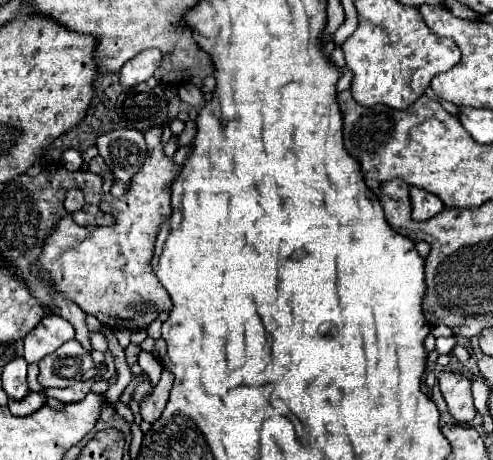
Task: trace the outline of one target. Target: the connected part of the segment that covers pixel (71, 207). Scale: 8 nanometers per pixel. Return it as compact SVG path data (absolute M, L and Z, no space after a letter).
M69 190L69 192L67 192L67 200L65 200L65 208L69 210L67 220L69 220L69 216L71 216L75 210L81 210L81 206L83 206L83 194L81 194L79 190Z

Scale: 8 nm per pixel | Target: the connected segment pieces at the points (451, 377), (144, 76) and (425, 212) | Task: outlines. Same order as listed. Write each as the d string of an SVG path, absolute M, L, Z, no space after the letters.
M441 372L439 388L441 388L441 394L443 394L447 406L449 406L451 416L457 422L469 422L475 418L477 410L473 406L469 378L465 378L461 374L453 374L453 372Z
M157 48L143 50L143 52L139 52L139 56L125 62L125 66L119 72L119 82L123 86L135 86L135 84L147 82L153 76L153 72L157 70L159 62L161 62L161 50L157 50Z
M411 188L411 218L415 222L419 220L429 220L435 214L439 214L443 210L441 200L437 200L437 196L429 194L429 192L421 192L419 188Z

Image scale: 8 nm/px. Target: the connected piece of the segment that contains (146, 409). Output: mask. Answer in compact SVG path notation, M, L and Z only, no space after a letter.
M163 368L163 374L161 374L161 378L154 387L153 392L151 392L149 396L145 396L145 398L141 400L141 404L139 404L139 408L141 408L141 418L143 418L145 422L155 422L155 420L161 416L161 412L163 412L163 408L165 408L165 404L167 404L171 386L173 386L173 374Z

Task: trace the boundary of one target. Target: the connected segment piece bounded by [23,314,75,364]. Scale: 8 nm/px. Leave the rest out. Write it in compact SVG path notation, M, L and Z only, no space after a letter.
M45 314L43 320L25 336L25 354L23 358L29 364L37 364L49 352L55 352L61 344L75 336L73 326L55 314Z

